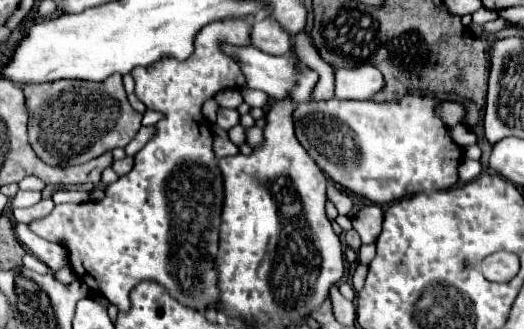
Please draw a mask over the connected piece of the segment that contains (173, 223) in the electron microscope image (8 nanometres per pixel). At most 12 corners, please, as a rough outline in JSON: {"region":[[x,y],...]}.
{"region":[[213,22],[137,66],[165,114],[103,200],[29,224],[119,310],[141,280],[217,306],[223,186],[201,104],[245,86]]}

